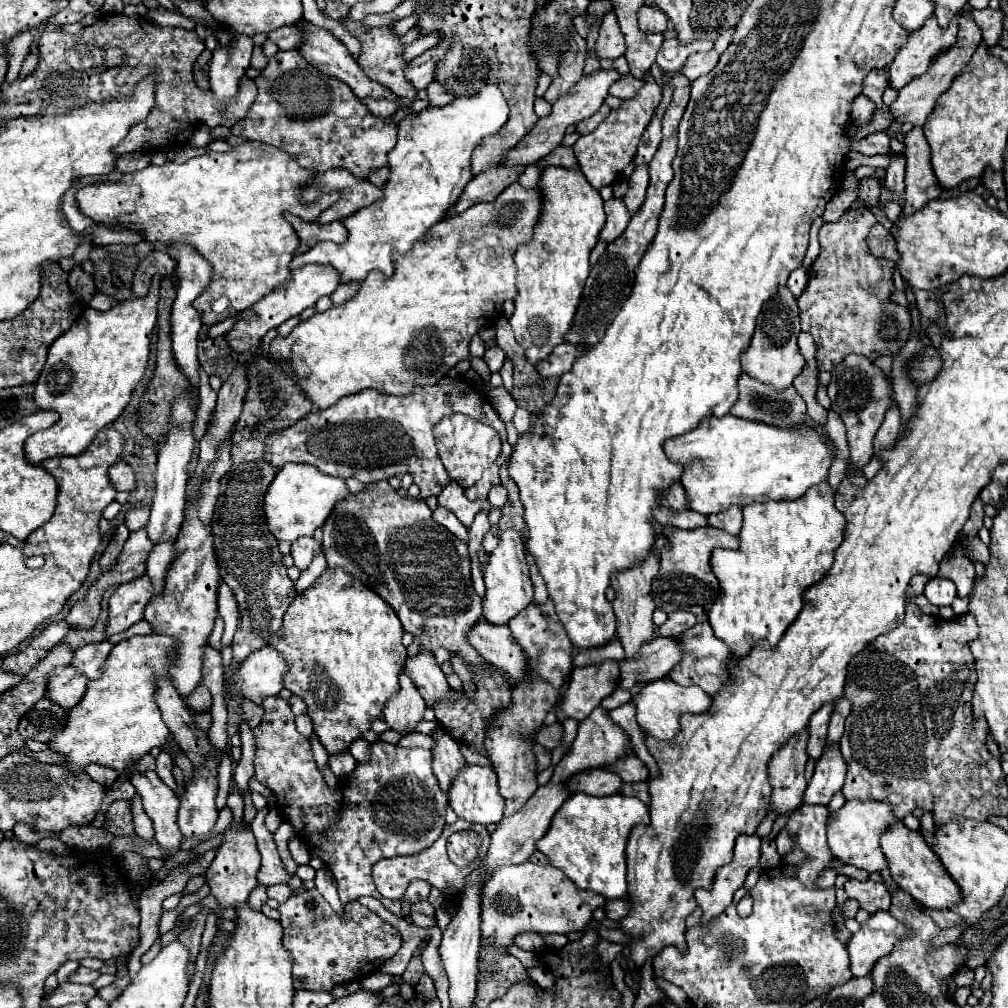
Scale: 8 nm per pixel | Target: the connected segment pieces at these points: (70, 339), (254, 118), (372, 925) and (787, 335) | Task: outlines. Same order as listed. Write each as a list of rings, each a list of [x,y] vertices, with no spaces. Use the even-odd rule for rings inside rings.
[[[158,276],[158,282],[150,286],[146,296],[118,302],[108,312],[86,308],[82,318],[50,346],[48,362],[40,374],[40,388],[36,382],[34,400],[38,408],[58,412],[60,420],[26,440],[24,450],[28,462],[40,464],[52,456],[78,456],[86,452],[94,436],[124,412],[148,366],[160,282],[162,278]]]
[[[280,50],[276,56],[270,58],[268,66],[254,78],[254,82],[258,88],[256,100],[248,116],[232,126],[234,136],[276,146],[296,156],[300,166],[316,172],[326,172],[330,168],[346,168],[350,174],[358,178],[368,178],[370,170],[388,166],[388,152],[396,144],[398,124],[390,116],[388,118],[374,116],[346,84],[342,84],[338,78],[324,76],[322,72],[318,72],[318,68],[308,64],[298,50],[288,50],[288,52]]]
[[[316,888],[300,892],[300,908],[280,912],[280,924],[283,928],[282,944],[294,960],[292,978],[296,990],[326,990],[336,984],[362,980],[378,972],[402,944],[400,932],[362,904],[346,904],[342,918],[330,908]]]
[[[786,286],[778,288],[778,292],[764,304],[762,312],[756,320],[756,332],[752,336],[752,342],[748,350],[742,354],[742,370],[754,378],[760,380],[774,390],[784,390],[792,386],[794,378],[802,372],[802,366],[806,364],[804,356],[798,352],[798,338],[800,332],[800,310],[796,306],[794,296],[788,292]]]

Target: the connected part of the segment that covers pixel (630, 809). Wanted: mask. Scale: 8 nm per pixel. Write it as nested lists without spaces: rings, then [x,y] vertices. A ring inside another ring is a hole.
[[[578,792],[572,794],[554,814],[546,836],[538,840],[538,850],[548,856],[552,866],[560,868],[570,880],[574,880],[578,888],[598,892],[606,900],[624,900],[628,898],[626,842],[634,826],[648,822],[648,806],[638,798],[628,798],[624,794],[598,798]]]

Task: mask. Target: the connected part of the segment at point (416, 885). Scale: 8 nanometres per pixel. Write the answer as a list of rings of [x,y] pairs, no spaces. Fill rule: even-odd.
[[[414,880],[409,884],[403,896],[403,900],[410,904],[427,900],[430,895],[430,891],[431,886],[428,882],[423,880]]]

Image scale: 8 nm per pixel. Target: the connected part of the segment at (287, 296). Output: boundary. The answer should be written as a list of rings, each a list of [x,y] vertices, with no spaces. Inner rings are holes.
[[[306,264],[298,270],[292,270],[292,280],[286,282],[284,286],[276,288],[274,292],[266,294],[260,302],[256,302],[252,308],[242,312],[242,318],[236,322],[236,326],[226,334],[228,344],[236,352],[246,352],[246,350],[256,350],[264,338],[264,334],[272,328],[278,328],[282,322],[286,322],[292,316],[298,316],[302,310],[312,308],[322,296],[330,296],[340,284],[342,278],[336,276],[336,268],[330,266],[318,266],[318,264]]]

